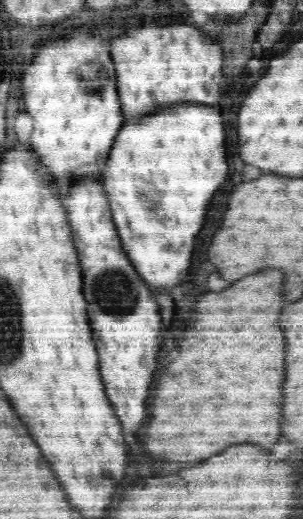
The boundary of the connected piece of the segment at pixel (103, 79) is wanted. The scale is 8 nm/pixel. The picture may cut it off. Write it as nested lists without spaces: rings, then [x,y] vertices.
[[[75,32],[43,44],[23,74],[23,102],[33,116],[35,128],[29,138],[35,154],[41,158],[52,184],[63,196],[69,194],[69,180],[99,176],[106,170],[106,160],[123,122],[115,67],[109,44],[87,32]]]

